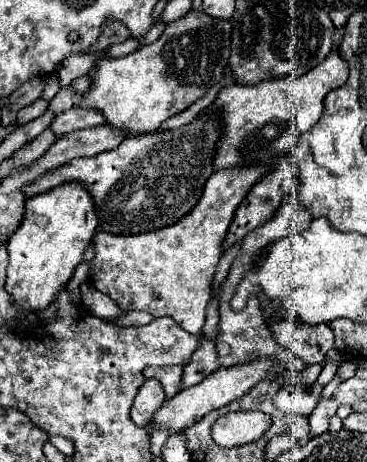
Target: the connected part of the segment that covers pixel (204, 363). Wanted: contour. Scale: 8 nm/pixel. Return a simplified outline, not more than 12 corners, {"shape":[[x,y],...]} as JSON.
{"shape":[[202,339],[184,365],[182,385],[190,387],[218,369],[212,341]]}

